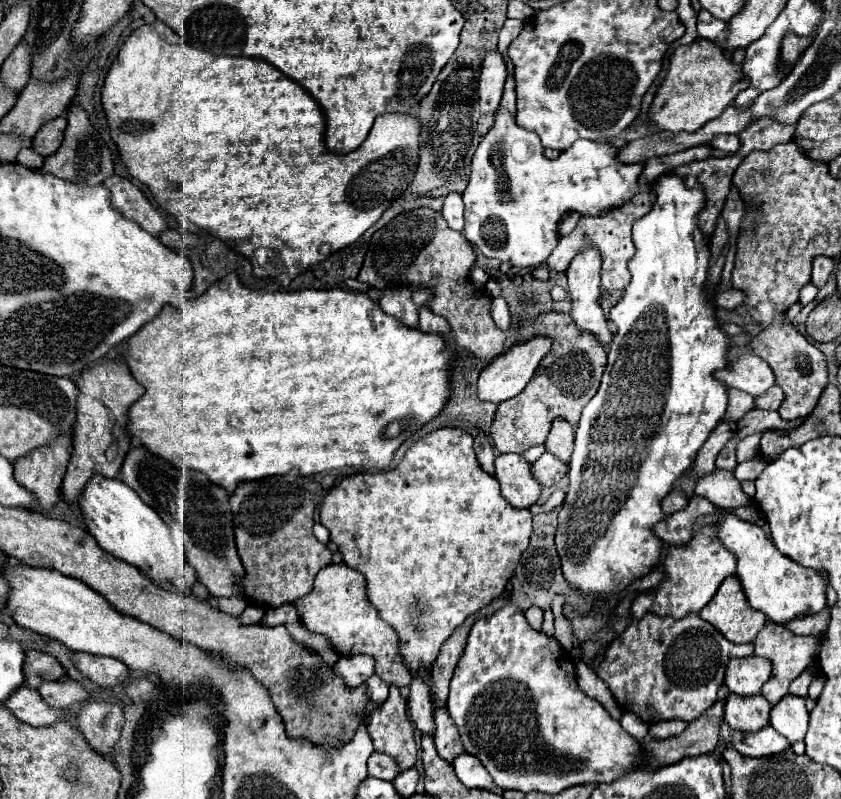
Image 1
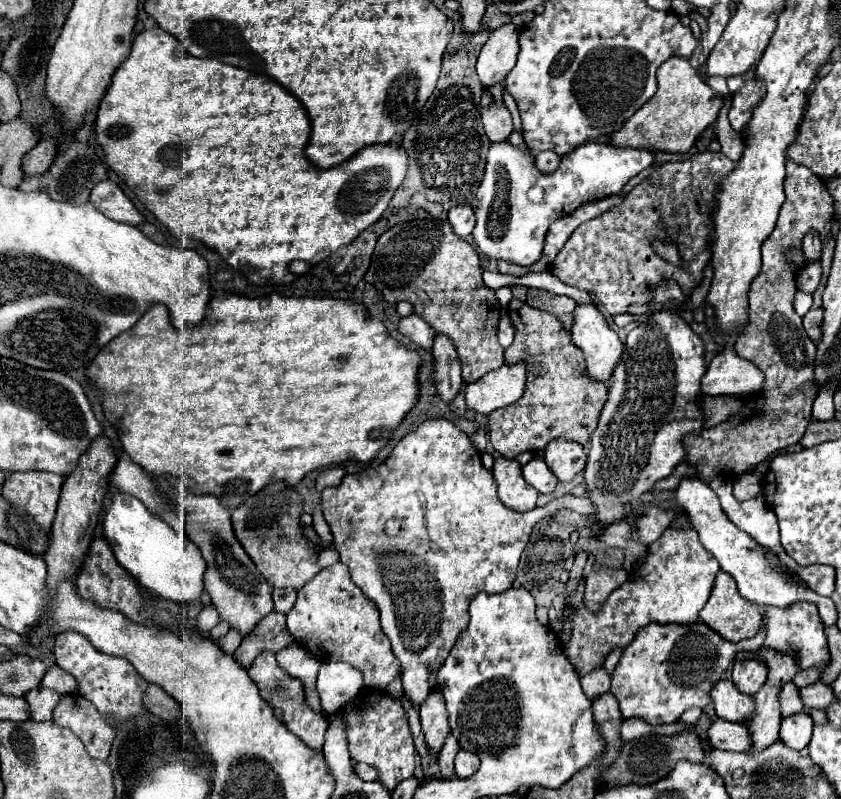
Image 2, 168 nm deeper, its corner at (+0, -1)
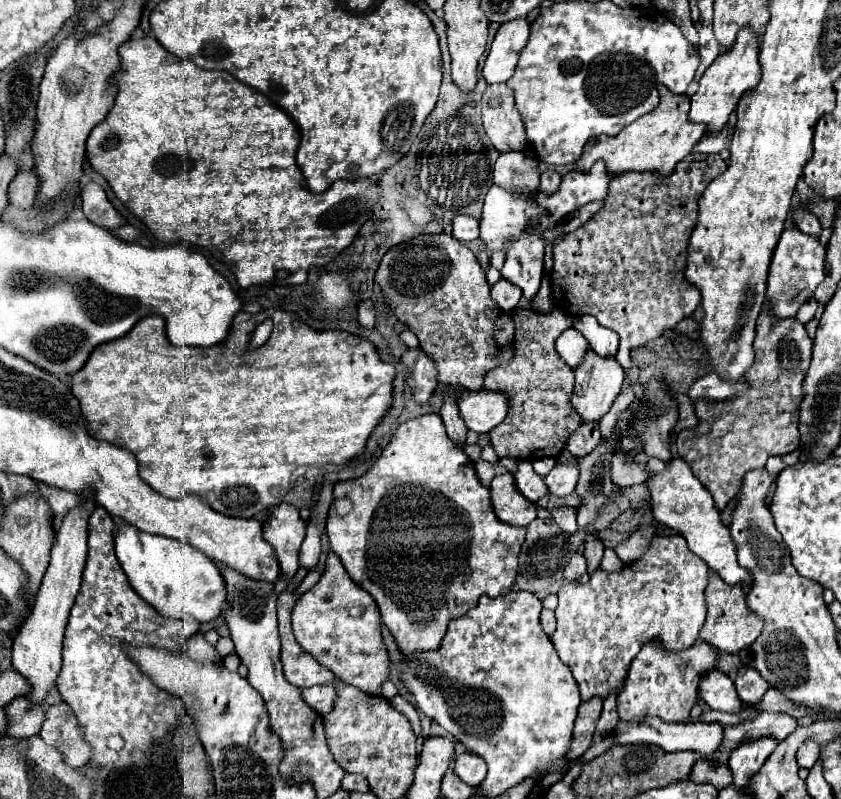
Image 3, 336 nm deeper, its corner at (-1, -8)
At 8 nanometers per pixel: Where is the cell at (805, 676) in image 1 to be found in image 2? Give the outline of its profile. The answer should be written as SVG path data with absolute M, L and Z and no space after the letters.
M786 683L784 689L780 691L780 711L782 711L782 717L796 715L802 709L804 709L804 705L800 701L800 695L796 693L796 685L794 683Z

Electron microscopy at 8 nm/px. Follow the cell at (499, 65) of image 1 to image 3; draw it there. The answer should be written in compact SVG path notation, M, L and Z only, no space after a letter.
M527 18L511 20L509 24L501 24L497 30L489 56L483 66L483 76L487 84L507 82L517 66L519 54L525 48L529 38L529 22Z

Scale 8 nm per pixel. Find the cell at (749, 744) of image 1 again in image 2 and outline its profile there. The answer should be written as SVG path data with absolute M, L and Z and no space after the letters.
M714 719L706 731L706 737L714 749L746 753L750 751L752 739L748 739L748 729L744 723L732 723L726 719Z

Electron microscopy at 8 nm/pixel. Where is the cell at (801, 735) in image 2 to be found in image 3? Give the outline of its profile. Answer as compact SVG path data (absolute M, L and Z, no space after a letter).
M807 740L805 744L801 744L801 748L797 750L799 766L811 768L815 764L815 760L819 758L819 752L821 752L821 746L817 742L813 742L813 740Z

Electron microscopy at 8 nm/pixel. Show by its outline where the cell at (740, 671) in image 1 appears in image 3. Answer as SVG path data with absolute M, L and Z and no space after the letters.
M743 666L743 668L739 668L739 672L737 672L735 688L737 688L737 694L739 694L739 698L743 700L743 704L755 706L755 704L761 702L761 698L763 698L763 694L767 692L769 684L767 684L767 680L765 680L755 668Z

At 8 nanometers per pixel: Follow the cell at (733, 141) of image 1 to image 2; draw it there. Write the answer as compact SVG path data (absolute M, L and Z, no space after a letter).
M508 141L492 143L488 151L486 173L472 203L476 227L472 237L480 251L492 259L504 259L514 265L530 267L542 257L544 237L552 221L576 211L580 205L608 195L616 195L622 187L652 165L654 153L632 147L610 147L608 143L586 143L562 157L556 173L540 173L534 157Z

